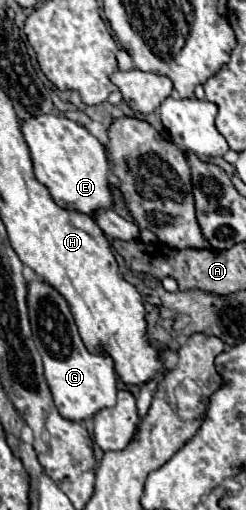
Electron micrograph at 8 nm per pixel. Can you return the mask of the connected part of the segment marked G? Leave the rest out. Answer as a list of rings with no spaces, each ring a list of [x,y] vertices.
[[[42,279],[32,281],[28,283],[28,311],[34,343],[44,361],[44,377],[50,385],[60,415],[80,423],[86,419],[94,419],[102,409],[114,407],[118,393],[114,363],[106,355],[88,353],[88,349],[82,345],[64,297],[56,289],[50,289],[50,285],[46,285]]]

